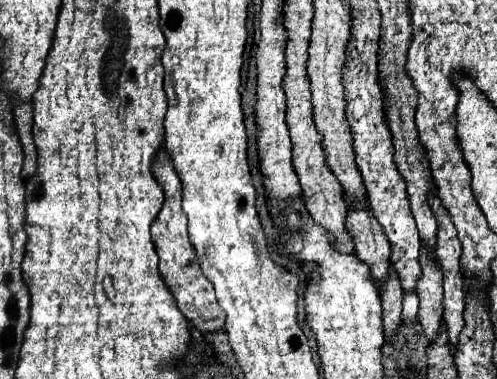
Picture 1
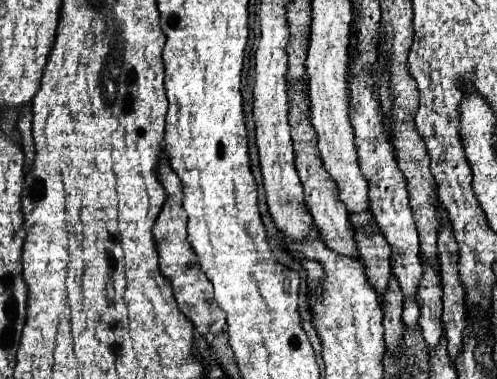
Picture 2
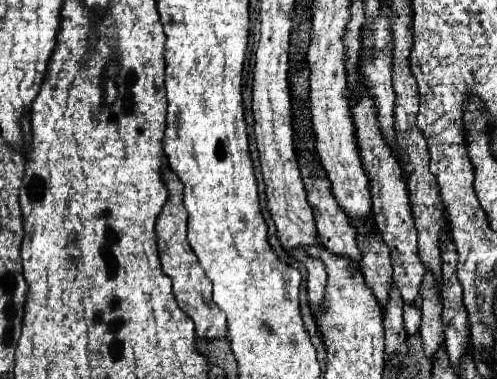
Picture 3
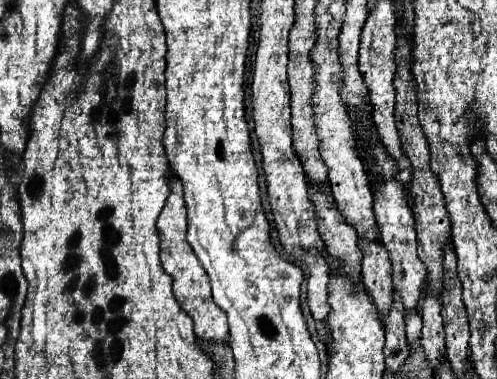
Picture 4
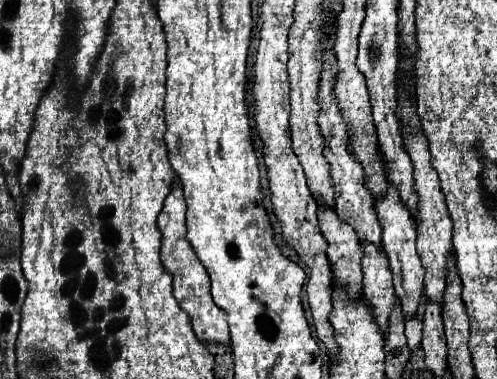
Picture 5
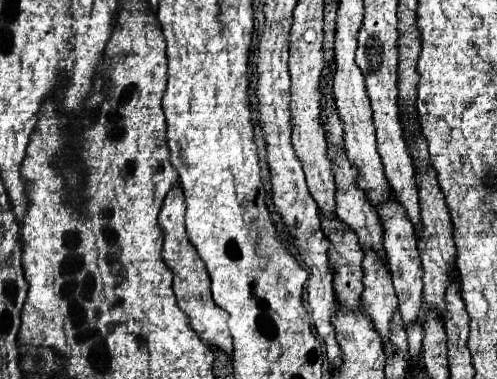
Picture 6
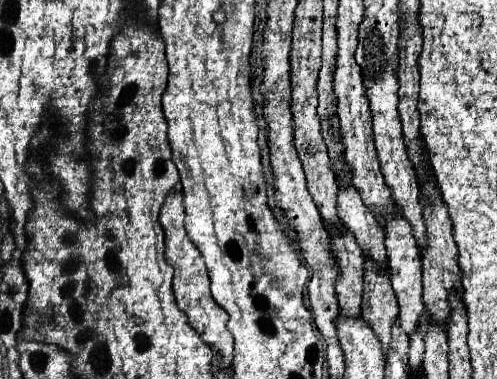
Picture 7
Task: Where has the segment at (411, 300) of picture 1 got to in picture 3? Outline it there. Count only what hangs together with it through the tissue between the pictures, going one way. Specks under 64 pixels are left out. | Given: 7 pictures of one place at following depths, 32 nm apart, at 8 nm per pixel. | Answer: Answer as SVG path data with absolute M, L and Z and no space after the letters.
M404 306L404 326L410 336L412 332L420 332L420 310L416 306Z

